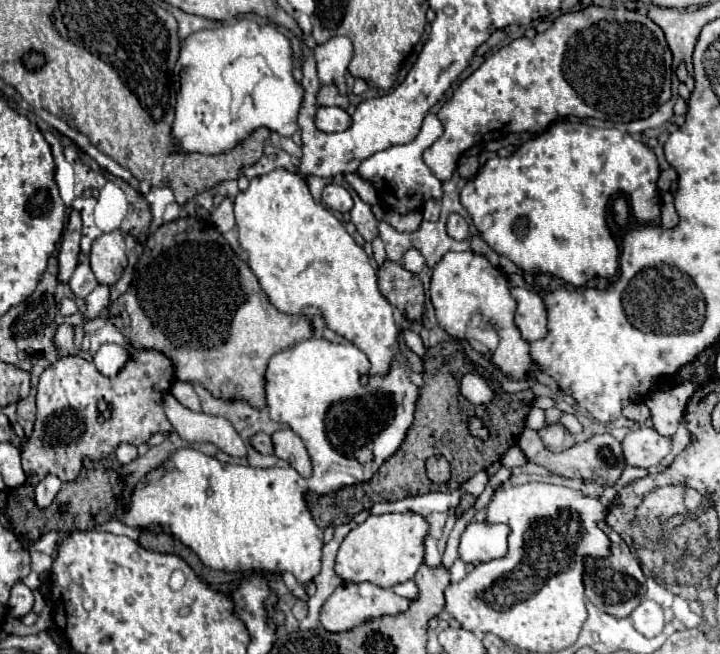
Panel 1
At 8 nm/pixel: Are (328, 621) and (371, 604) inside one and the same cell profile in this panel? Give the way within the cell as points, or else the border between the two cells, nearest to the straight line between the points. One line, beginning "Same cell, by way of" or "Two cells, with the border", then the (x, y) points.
Same cell, by way of (350, 613)

